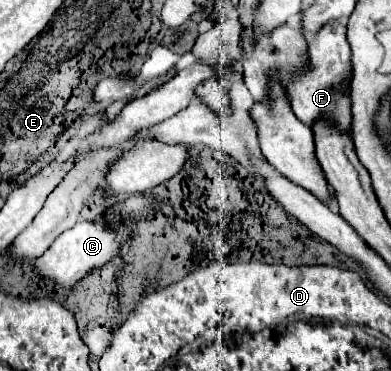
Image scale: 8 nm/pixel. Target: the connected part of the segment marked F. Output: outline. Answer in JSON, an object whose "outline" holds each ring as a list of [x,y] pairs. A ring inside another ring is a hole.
{"outline":[[[327,22],[321,26],[317,36],[309,42],[309,56],[311,56],[311,70],[299,74],[289,84],[291,108],[295,116],[313,128],[315,122],[323,120],[337,128],[343,134],[351,132],[353,114],[351,114],[351,50],[345,38],[345,22]]]}

